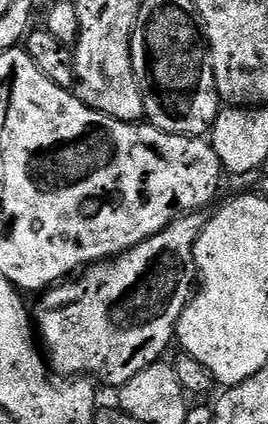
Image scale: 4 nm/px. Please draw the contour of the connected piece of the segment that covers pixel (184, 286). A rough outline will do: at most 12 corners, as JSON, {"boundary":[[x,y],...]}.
{"boundary":[[181,215],[37,298],[57,376],[165,358],[206,222]]}

